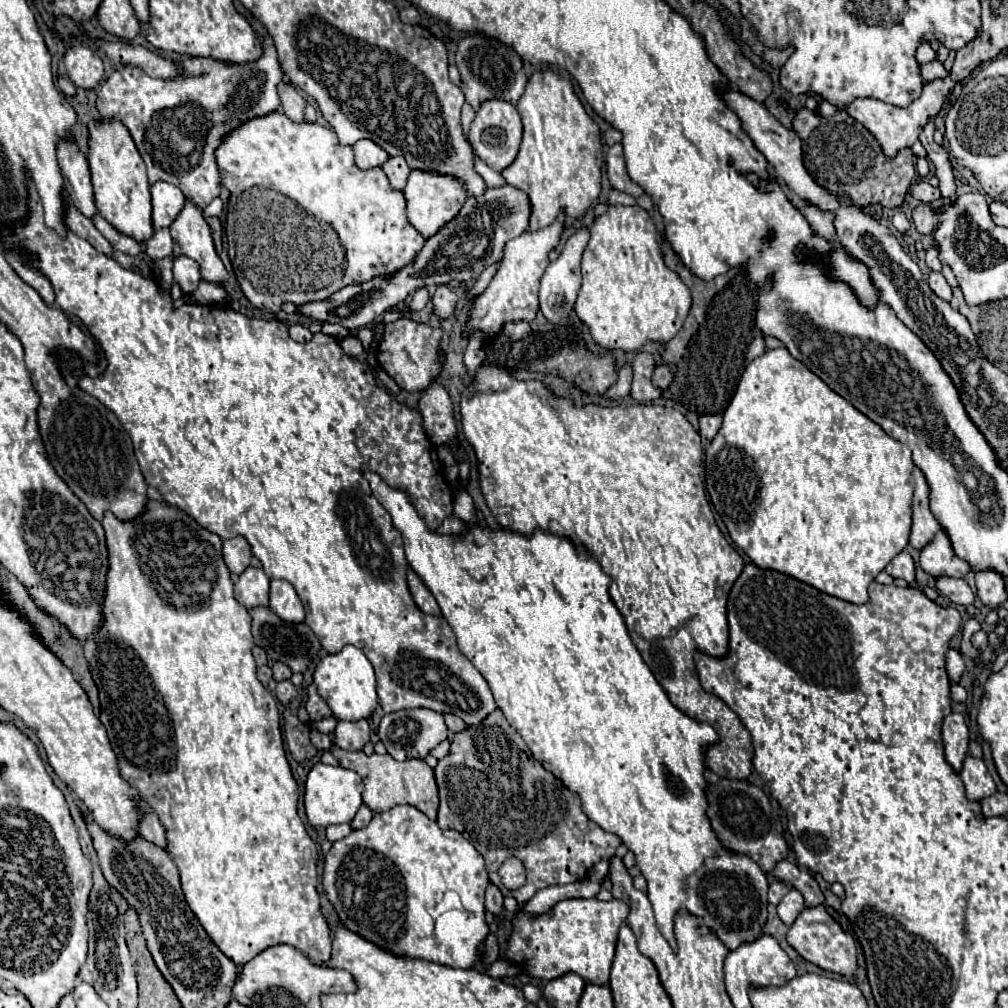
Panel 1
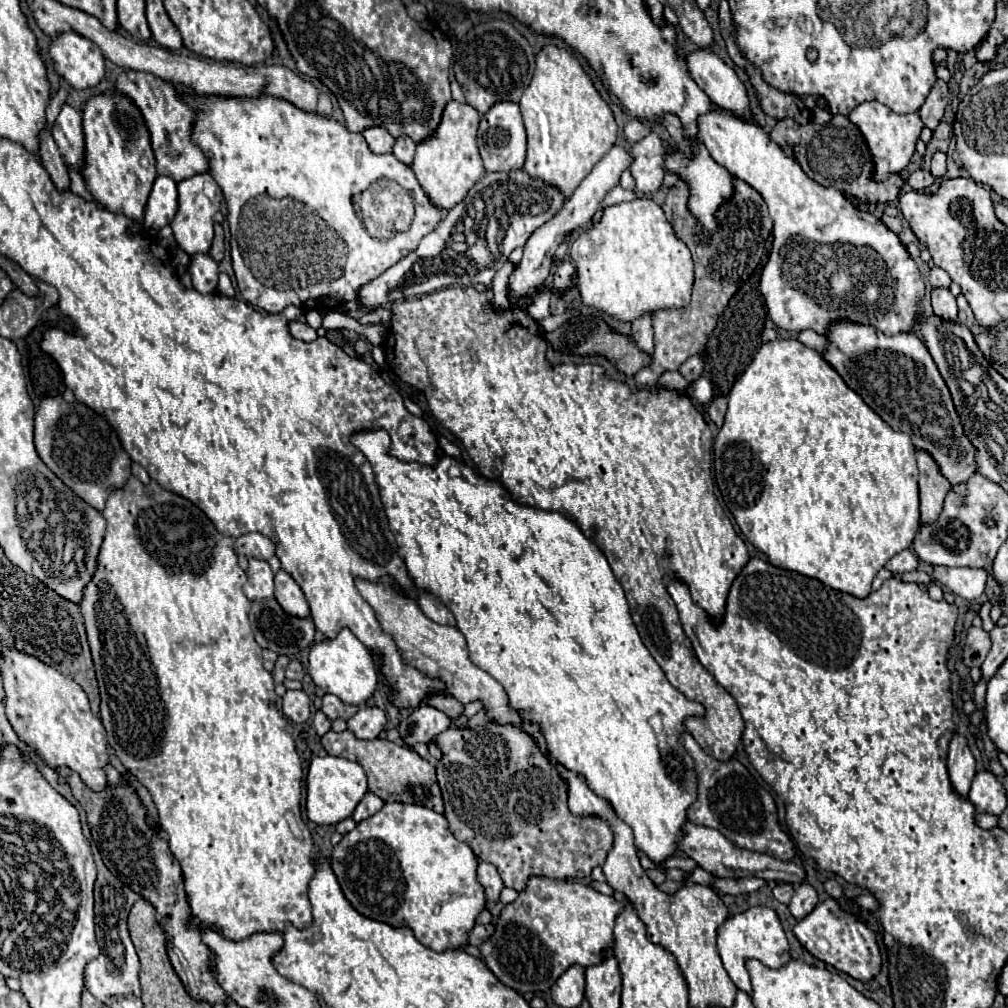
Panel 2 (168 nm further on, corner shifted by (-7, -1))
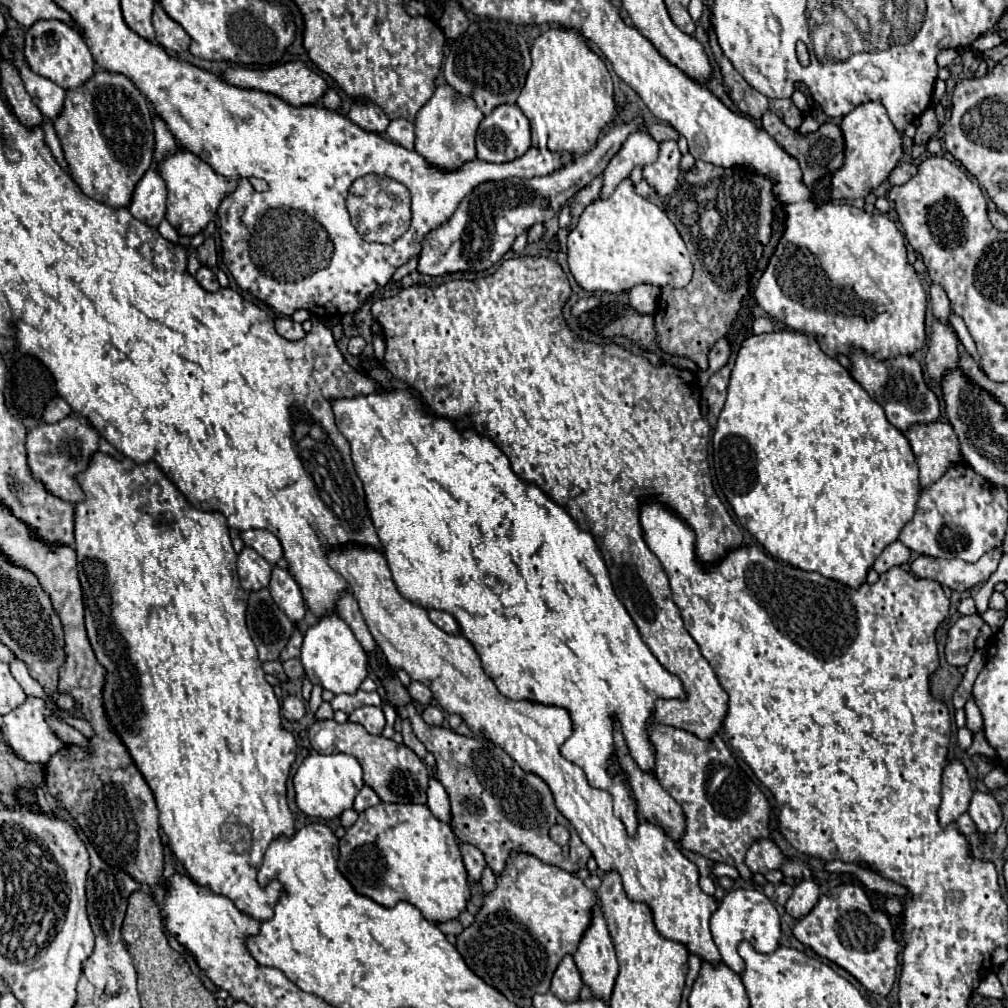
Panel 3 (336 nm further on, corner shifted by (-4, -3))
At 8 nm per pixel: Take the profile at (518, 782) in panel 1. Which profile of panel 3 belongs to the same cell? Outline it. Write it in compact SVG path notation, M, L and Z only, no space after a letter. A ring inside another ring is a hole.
M396 676L384 682L386 694L396 704L398 714L412 722L412 730L428 752L436 756L436 780L446 788L452 808L452 830L462 844L476 846L494 876L500 876L508 864L510 854L526 852L542 860L544 864L558 866L570 874L586 868L592 852L582 844L578 832L572 824L558 812L554 796L548 784L530 772L524 772L502 748L486 738L460 736L450 728L430 728L420 714L414 710L406 688ZM562 824L570 830L570 852L564 854L562 848L550 838L550 828Z

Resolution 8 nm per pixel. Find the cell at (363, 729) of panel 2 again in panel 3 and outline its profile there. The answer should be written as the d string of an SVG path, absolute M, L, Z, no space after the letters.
M362 706L362 708L354 710L348 716L348 720L362 724L370 734L382 734L384 724L386 724L382 708L376 708L376 706Z

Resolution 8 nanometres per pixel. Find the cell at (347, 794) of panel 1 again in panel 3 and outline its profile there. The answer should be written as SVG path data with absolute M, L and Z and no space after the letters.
M310 754L294 774L294 790L298 808L310 818L332 820L338 818L344 810L352 808L356 794L362 790L362 766L354 756L348 754Z

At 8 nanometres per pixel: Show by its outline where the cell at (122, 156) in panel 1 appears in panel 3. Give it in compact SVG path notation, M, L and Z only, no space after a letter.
M98 70L86 84L74 90L66 90L64 108L58 120L54 120L54 128L62 142L64 158L70 166L70 176L86 196L112 208L130 206L136 184L154 162L154 128L150 112L152 108L148 106L142 92L122 74Z

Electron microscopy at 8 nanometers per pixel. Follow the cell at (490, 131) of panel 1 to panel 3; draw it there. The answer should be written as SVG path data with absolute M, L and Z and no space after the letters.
M502 104L488 114L476 134L478 160L502 164L524 156L530 148L530 124L516 104Z

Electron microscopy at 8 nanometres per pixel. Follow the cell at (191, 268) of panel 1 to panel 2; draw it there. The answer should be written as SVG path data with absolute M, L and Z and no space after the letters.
M195 254L189 272L191 272L191 280L193 280L193 286L197 292L209 294L217 288L219 268L217 268L217 262L213 258L209 258L207 254Z

